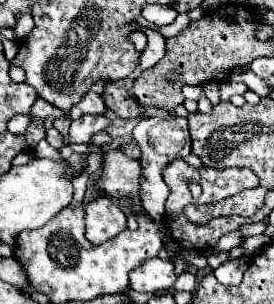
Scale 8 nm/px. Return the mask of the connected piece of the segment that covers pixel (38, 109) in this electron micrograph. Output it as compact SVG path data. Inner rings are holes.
M38 97L36 99L36 105L32 107L32 115L34 117L40 117L40 119L46 119L46 117L66 117L66 113L62 111L62 109L58 109L58 107L54 107L54 105L50 105L46 99L42 99L42 97Z

